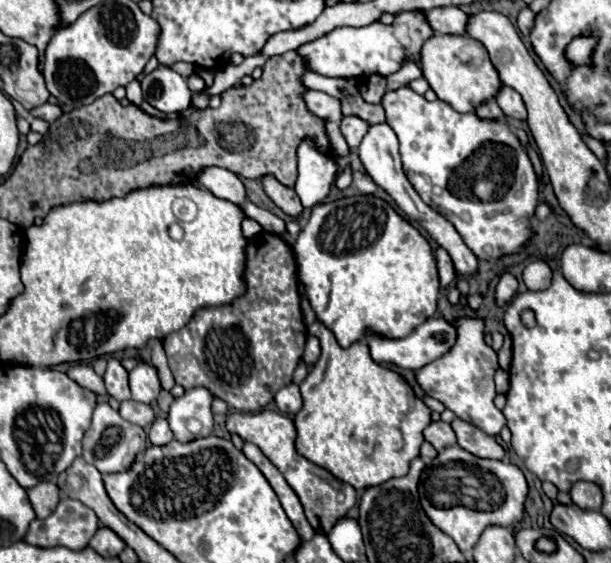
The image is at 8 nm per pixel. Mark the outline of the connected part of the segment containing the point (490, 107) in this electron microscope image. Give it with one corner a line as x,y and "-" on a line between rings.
492,99
480,105
476,109
476,114
482,119
498,120
504,116
503,111
498,106
497,102

